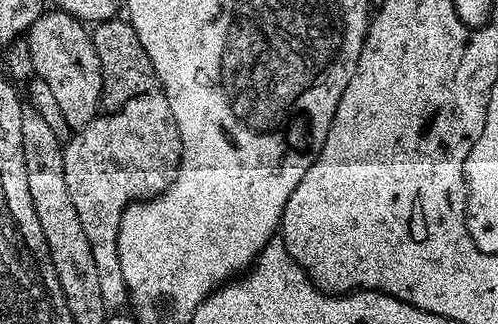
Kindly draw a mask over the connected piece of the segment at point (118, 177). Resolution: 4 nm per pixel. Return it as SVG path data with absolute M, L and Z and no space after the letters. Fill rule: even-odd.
M155 91L136 95L119 109L99 112L73 136L62 151L64 184L72 195L76 215L80 215L80 227L88 235L92 259L96 259L100 295L104 295L108 307L122 307L127 304L128 294L118 258L120 219L133 201L156 197L173 183L182 161L180 131L168 99Z

